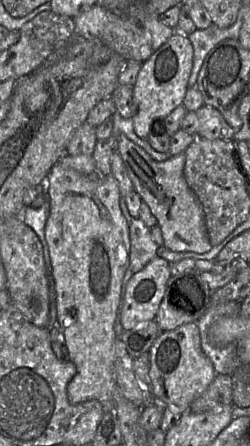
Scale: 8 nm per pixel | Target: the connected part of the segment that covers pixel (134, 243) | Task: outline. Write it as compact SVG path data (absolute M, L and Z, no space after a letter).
M123 197L120 198L119 206L127 221L130 239L129 266L123 277L119 302L119 305L123 305L125 289L129 280L157 256L159 246L153 240L151 231L144 222L129 214Z

